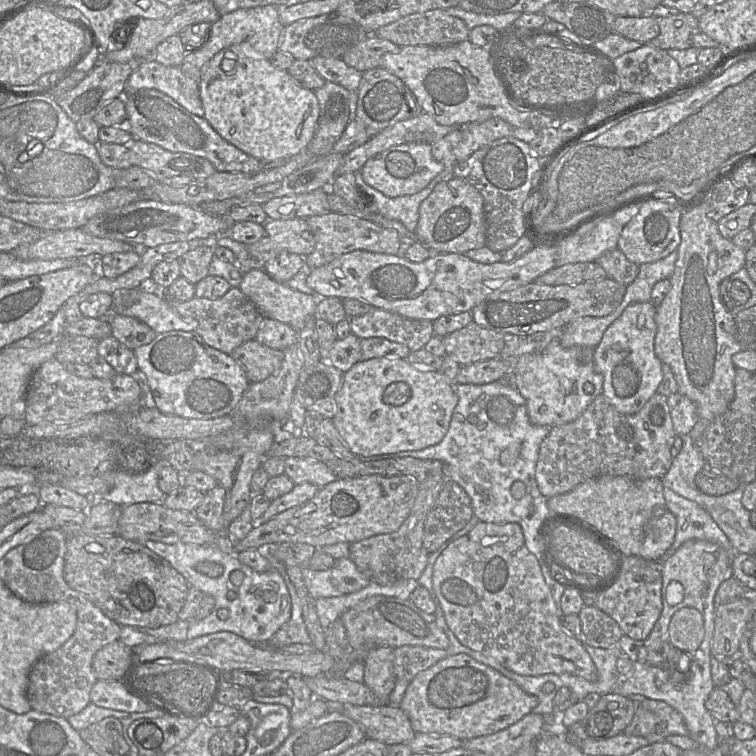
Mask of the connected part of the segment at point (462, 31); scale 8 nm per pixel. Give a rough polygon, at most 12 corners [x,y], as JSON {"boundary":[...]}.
{"boundary":[[444,9],[414,13],[373,34],[399,47],[468,40],[470,29]]}

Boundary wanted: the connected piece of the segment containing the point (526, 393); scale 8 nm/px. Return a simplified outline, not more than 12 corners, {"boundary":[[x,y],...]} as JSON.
{"boundary":[[554,339],[510,370],[532,424],[572,422],[603,394],[595,348]]}

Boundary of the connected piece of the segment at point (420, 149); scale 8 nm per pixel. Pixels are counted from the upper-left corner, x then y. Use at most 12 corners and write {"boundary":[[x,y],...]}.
{"boundary":[[430,144],[392,146],[360,170],[389,198],[420,192],[443,169]]}

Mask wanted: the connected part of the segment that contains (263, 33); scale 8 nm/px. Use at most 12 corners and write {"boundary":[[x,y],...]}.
{"boundary":[[276,5],[238,9],[211,24],[180,68],[199,83],[222,49],[248,42],[271,59],[284,27]]}

